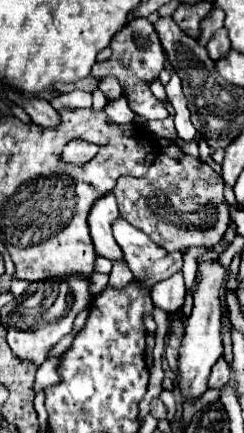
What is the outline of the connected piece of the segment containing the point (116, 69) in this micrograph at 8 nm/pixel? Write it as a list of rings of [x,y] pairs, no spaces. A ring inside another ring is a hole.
[[[138,17],[138,19],[130,19],[126,23],[126,27],[122,27],[110,41],[110,49],[112,49],[112,57],[106,59],[106,61],[98,61],[94,63],[92,67],[92,77],[94,79],[104,79],[106,75],[114,75],[118,81],[120,81],[120,87],[122,87],[122,95],[128,99],[128,105],[130,109],[144,117],[146,121],[150,119],[164,119],[168,117],[168,111],[166,107],[162,105],[162,101],[158,101],[150,87],[148,87],[148,81],[158,77],[160,71],[164,69],[164,49],[160,45],[160,39],[158,39],[158,33],[154,29],[154,25],[144,19],[144,17]]]

